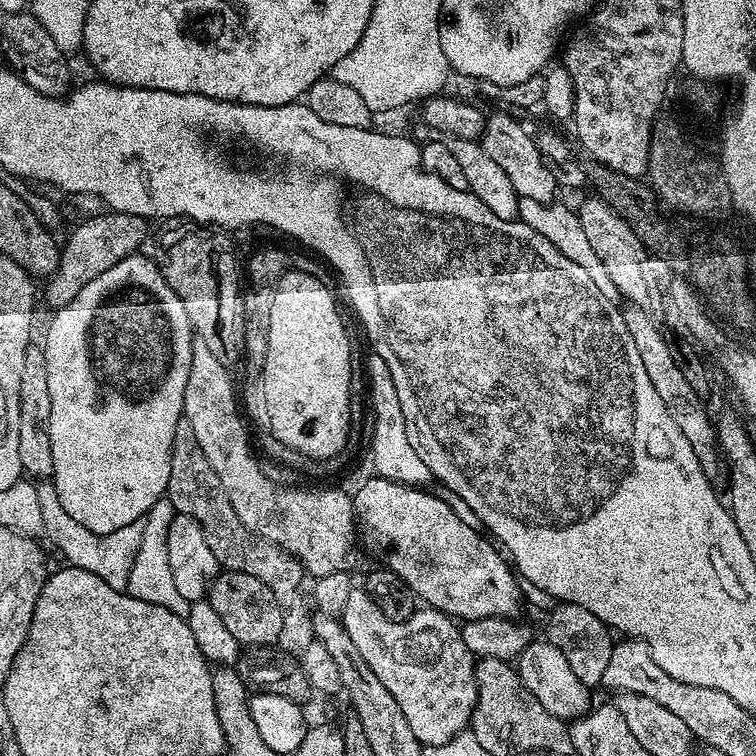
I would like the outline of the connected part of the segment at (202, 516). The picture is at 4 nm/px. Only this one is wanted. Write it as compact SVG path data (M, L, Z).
M183 418L178 422L172 443L170 482L166 498L174 506L176 513L193 516L200 523L206 534L206 542L210 550L214 550L214 558L221 569L259 578L261 582L266 582L266 586L270 586L270 594L278 598L281 608L291 609L291 604L300 596L300 583L306 580L303 566L278 545L252 535L246 530L246 526L242 526L238 514L234 514L218 482L218 474L214 474L210 462L206 462L206 454L202 454L202 446L198 446L198 438L194 438L194 430L190 430L190 422Z

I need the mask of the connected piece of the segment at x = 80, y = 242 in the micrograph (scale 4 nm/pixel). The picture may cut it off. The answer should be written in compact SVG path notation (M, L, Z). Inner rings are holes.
M104 210L101 216L92 216L89 220L82 221L69 234L68 241L62 244L60 264L55 272L47 277L49 309L55 310L66 306L72 301L74 294L78 294L78 290L86 286L86 282L98 278L98 274L114 266L114 262L133 255L148 232L144 224L147 224L145 217L111 210Z

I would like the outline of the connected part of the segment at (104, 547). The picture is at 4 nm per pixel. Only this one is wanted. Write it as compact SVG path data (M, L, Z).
M44 480L37 485L38 502L42 509L43 535L49 542L61 552L71 567L87 570L97 574L108 585L125 591L129 582L130 567L134 558L141 548L142 535L145 530L144 520L136 520L119 530L111 531L110 534L98 535L92 530L86 530L70 514L62 508L62 502L58 499L58 492L55 484Z

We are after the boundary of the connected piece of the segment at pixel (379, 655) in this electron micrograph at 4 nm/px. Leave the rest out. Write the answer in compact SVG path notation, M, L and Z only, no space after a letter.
M353 586L350 598L346 601L342 623L354 646L358 646L362 658L366 658L366 666L370 666L374 674L378 674L382 686L390 690L390 695L394 702L398 702L402 714L406 714L406 723L410 730L414 730L414 738L418 738L421 746L450 742L459 732L465 731L471 725L472 711L476 699L480 696L478 660L466 646L453 617L439 612L437 608L424 606L405 621L391 621L382 614L379 606L367 595L363 587Z

